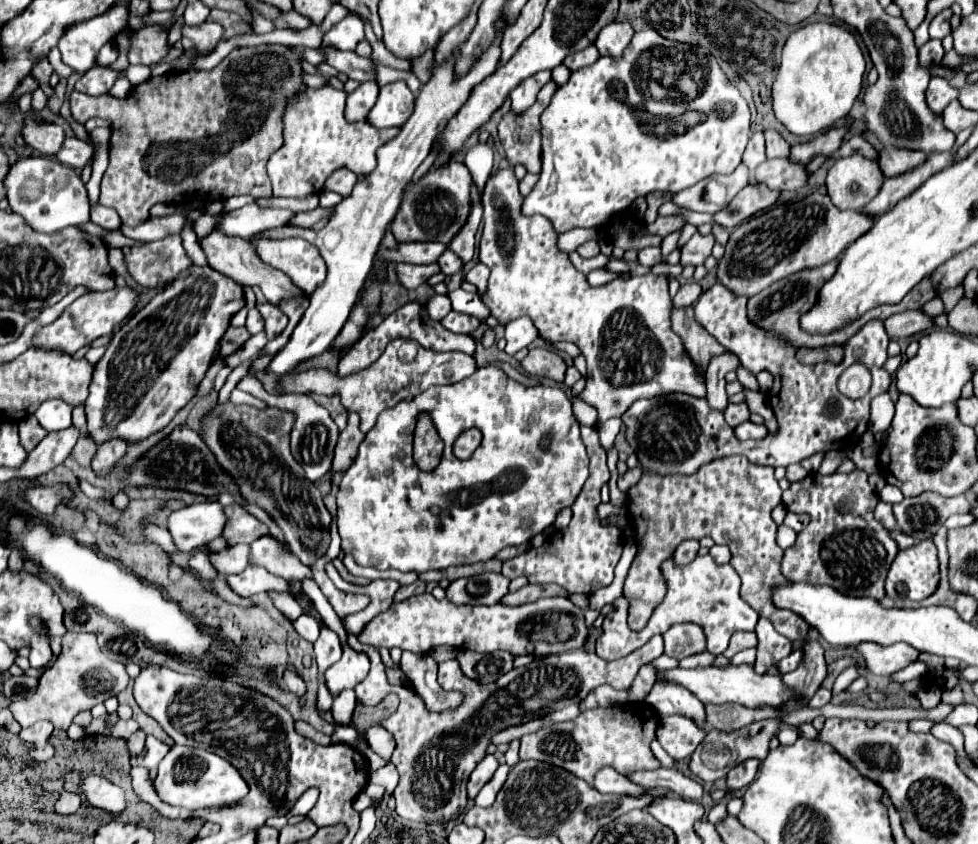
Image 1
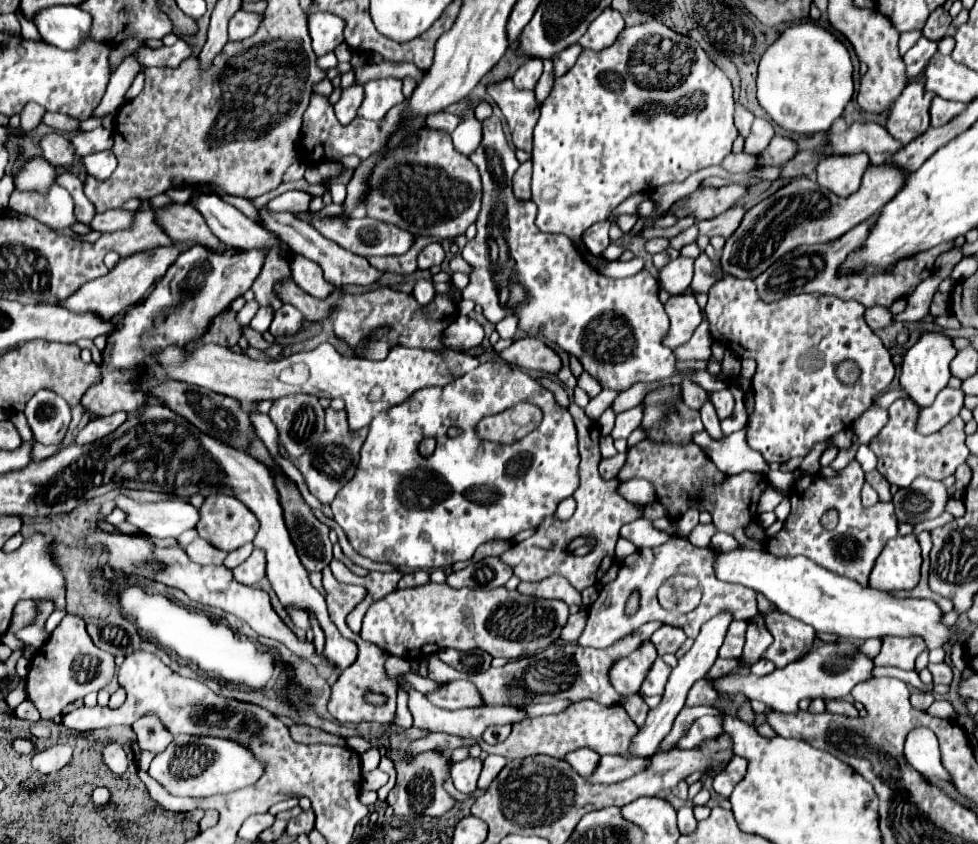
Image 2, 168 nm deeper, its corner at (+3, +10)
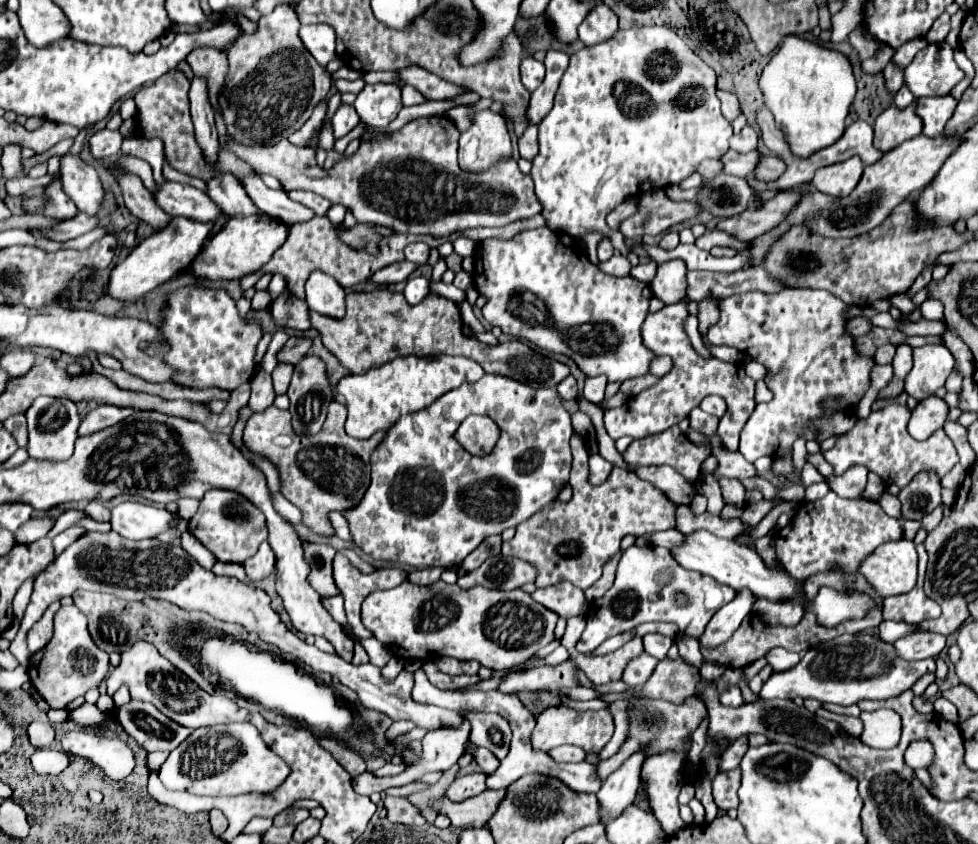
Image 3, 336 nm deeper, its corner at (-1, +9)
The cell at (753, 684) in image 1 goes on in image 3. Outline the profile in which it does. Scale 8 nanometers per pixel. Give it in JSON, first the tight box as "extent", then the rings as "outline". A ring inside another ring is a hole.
{"extent":[760,632,934,706],"outline":[[[858,632],[844,634],[842,638],[822,642],[812,646],[802,660],[784,672],[774,672],[760,690],[762,700],[774,698],[816,698],[821,703],[850,706],[858,700],[872,698],[884,700],[890,696],[898,696],[906,688],[910,688],[922,674],[934,672],[934,658],[906,662],[894,654],[892,644],[882,642],[874,632]]]}

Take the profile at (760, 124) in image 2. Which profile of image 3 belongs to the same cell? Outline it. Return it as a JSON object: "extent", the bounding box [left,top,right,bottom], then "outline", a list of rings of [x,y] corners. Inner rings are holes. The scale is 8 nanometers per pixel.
{"extent":[730,126,760,152],"outline":[[[746,126],[738,136],[730,138],[730,148],[736,152],[752,152],[758,148],[758,142],[760,134],[752,126]]]}

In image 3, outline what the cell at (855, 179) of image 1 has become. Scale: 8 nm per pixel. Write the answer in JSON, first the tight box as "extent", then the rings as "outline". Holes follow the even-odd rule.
{"extent":[812,156,864,196],"outline":[[[852,156],[846,162],[820,168],[812,180],[812,186],[830,196],[848,196],[860,182],[862,170],[864,164],[860,162],[860,158]]]}

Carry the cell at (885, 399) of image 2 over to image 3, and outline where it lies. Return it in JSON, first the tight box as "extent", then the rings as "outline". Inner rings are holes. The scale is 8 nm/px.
{"extent":[908,396,948,440],"outline":[[[930,396],[916,404],[912,410],[912,418],[908,424],[908,432],[914,440],[930,438],[938,428],[942,428],[948,420],[948,404],[944,398]]]}

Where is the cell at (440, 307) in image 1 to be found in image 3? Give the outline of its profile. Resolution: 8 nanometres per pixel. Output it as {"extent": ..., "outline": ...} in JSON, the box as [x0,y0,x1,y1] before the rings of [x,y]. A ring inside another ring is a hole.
{"extent":[404,276,430,304],"outline":[[[424,276],[418,278],[410,278],[406,288],[404,288],[404,296],[410,304],[418,304],[420,300],[424,300],[430,294],[430,280],[426,280]]]}

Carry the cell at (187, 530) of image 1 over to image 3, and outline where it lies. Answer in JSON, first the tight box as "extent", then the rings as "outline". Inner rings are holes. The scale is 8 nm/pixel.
{"extent":[112,500,188,540],"outline":[[[126,500],[112,508],[112,530],[128,540],[156,538],[162,532],[174,528],[178,532],[188,530],[188,520],[168,508],[156,508],[136,500]]]}

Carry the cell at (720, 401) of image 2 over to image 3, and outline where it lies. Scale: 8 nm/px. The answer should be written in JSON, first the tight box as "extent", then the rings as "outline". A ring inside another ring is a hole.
{"extent":[700,396,726,418],"outline":[[[706,396],[702,402],[700,402],[700,408],[708,414],[714,414],[718,418],[722,418],[726,414],[726,402],[720,398],[720,396]]]}

